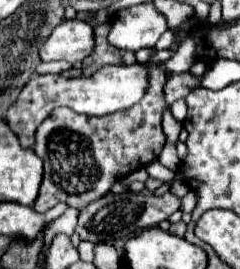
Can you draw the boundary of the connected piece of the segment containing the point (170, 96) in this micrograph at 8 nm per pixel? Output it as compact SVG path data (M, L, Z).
M171 73L163 85L163 93L165 93L165 101L171 105L173 101L187 97L187 93L193 87L199 87L201 79L193 77L191 73Z

